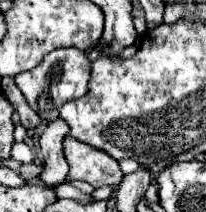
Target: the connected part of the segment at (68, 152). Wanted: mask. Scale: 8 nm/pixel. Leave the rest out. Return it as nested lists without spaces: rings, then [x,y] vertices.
[[[70,136],[64,140],[64,156],[70,164],[68,178],[72,180],[84,180],[94,188],[118,186],[122,180],[122,170],[112,156]]]

